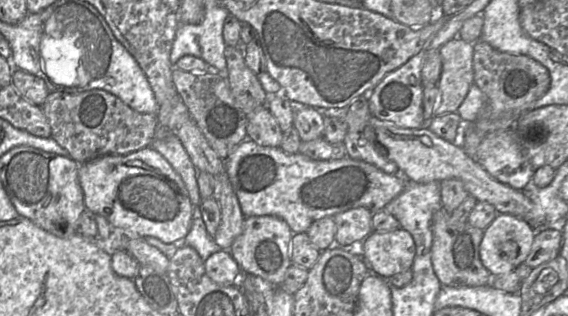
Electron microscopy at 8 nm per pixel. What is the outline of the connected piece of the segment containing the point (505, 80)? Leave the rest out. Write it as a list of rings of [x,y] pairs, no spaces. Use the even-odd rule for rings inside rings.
[[[480,38],[473,43],[474,84],[484,93],[486,101],[471,124],[479,137],[512,128],[527,106],[543,96],[550,86],[548,70],[533,58],[523,54],[501,52]]]

